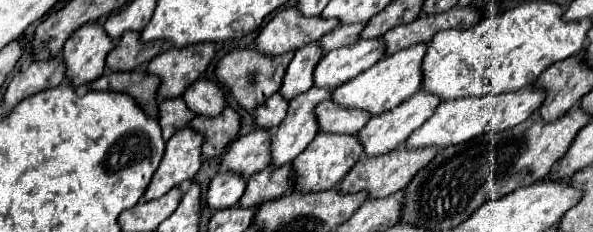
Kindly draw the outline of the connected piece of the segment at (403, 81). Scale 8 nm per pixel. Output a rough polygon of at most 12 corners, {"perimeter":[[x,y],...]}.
{"perimeter":[[426,44],[390,54],[334,90],[372,114],[422,86]]}

